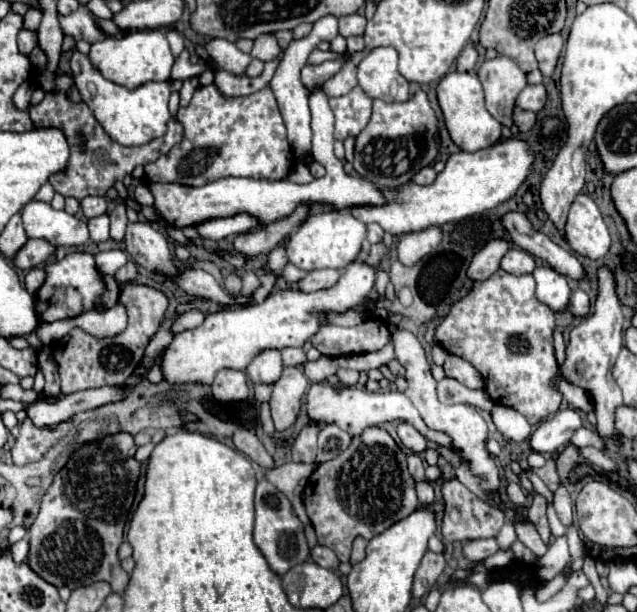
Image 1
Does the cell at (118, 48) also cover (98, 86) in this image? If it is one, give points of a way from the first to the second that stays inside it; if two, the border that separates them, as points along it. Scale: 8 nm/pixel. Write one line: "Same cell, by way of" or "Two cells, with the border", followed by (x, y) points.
Two cells, with the border (88, 55), (92, 65), (97, 67), (98, 71), (106, 79), (128, 89), (135, 89), (144, 83), (162, 82), (171, 79)

